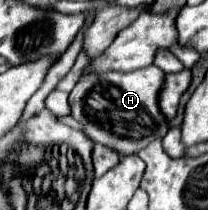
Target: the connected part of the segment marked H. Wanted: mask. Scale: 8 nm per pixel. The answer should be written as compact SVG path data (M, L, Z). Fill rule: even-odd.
M156 65L130 73L104 71L84 73L70 93L72 117L84 125L84 133L94 141L116 149L120 155L138 153L154 139L168 133L168 121L158 111L158 93L164 83L164 71Z

